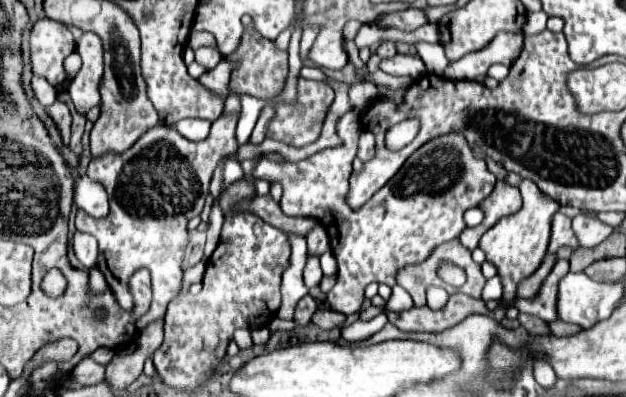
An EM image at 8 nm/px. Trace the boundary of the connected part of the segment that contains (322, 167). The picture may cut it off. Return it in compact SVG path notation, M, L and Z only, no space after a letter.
M351 110L345 112L337 120L337 130L349 132L349 140L343 146L325 148L295 164L259 160L253 178L283 182L283 212L289 216L313 216L327 230L331 250L337 258L337 284L327 294L327 302L331 310L351 316L361 310L367 284L381 282L395 286L395 276L401 268L427 260L439 244L459 238L465 230L463 212L479 206L491 194L497 178L487 170L483 160L471 154L463 134L451 132L415 150L401 166L399 174L395 174L395 178L391 178L391 182L387 182L387 186L363 208L353 212L345 204L345 192L341 194L339 190L349 188L351 164L361 134L359 118Z

